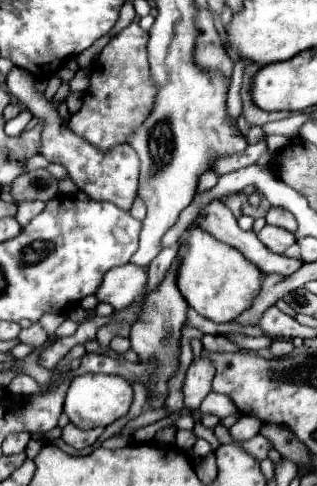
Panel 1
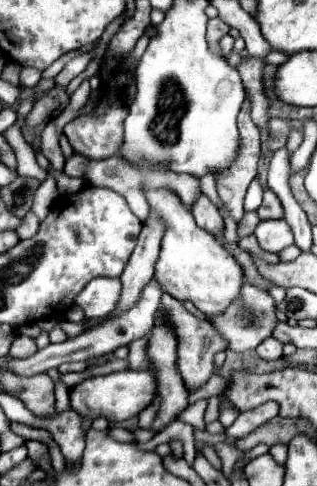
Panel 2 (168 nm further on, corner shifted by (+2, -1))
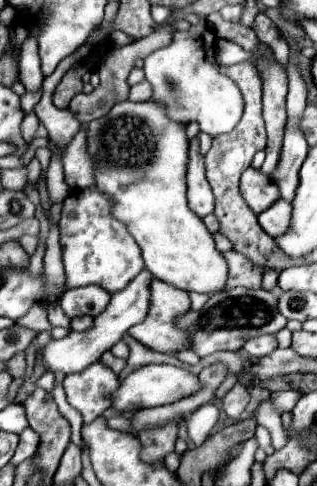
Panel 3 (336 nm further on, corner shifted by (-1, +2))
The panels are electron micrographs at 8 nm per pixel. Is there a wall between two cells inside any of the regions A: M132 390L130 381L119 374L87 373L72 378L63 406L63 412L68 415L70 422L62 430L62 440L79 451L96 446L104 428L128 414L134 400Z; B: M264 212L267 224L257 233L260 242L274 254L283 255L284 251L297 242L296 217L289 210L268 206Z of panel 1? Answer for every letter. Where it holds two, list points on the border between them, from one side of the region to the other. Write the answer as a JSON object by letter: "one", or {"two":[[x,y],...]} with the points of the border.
{"A":{"two":[[70,422],[84,429],[99,425],[104,427]]},"B":{"two":[[267,223],[279,225],[294,233]]}}

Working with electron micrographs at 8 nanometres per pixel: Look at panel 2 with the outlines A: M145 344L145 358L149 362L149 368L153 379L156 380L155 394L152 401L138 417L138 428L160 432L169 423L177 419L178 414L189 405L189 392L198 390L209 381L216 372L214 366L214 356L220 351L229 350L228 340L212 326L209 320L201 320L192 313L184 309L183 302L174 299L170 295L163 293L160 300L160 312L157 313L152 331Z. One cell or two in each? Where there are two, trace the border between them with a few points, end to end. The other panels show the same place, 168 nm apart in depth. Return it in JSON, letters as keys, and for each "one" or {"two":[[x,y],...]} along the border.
{"A":{"two":[[160,311],[168,317],[175,330],[177,338],[177,370],[185,388],[189,391]]}}

